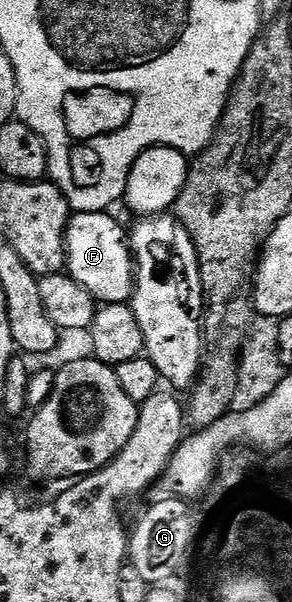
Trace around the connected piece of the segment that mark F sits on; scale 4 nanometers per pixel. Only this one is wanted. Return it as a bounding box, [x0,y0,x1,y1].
[65,212,135,305]

